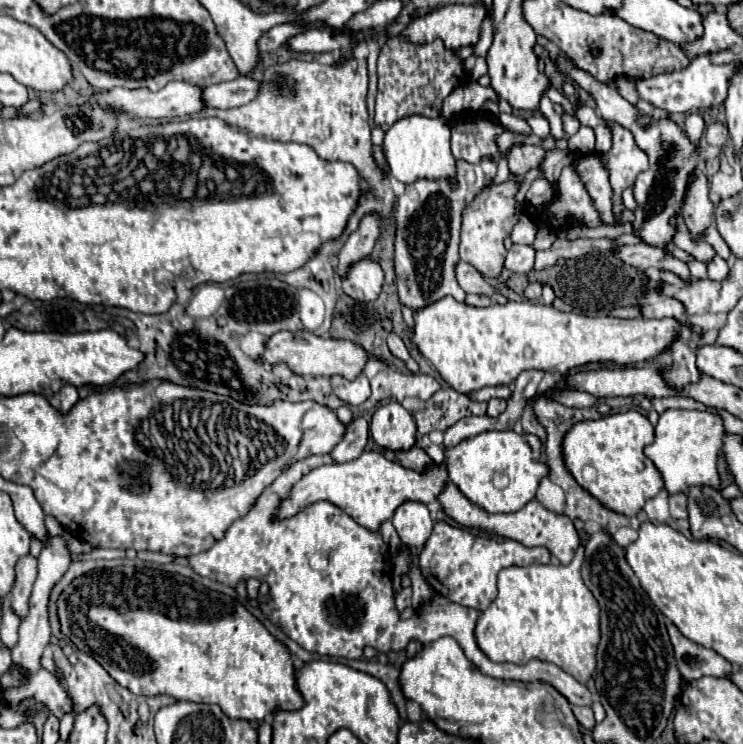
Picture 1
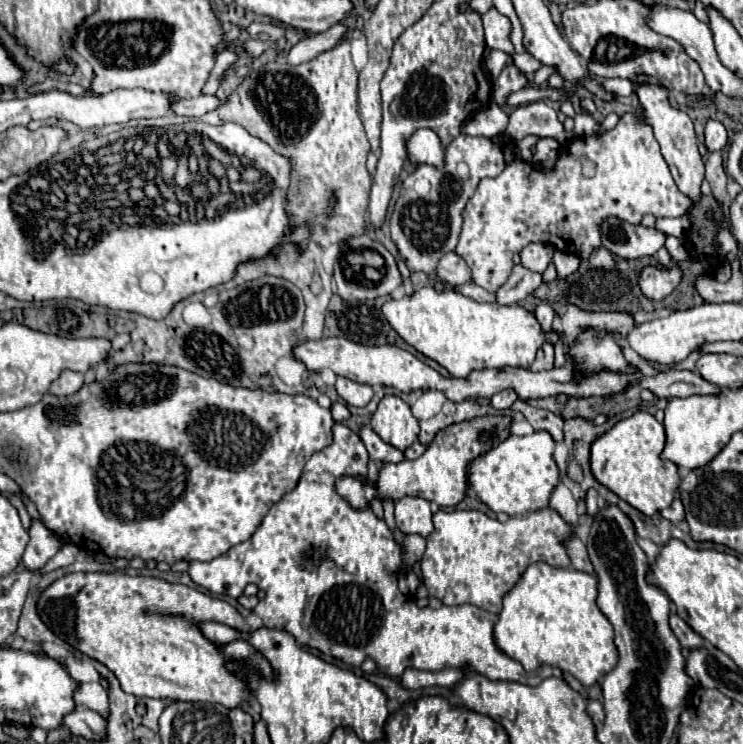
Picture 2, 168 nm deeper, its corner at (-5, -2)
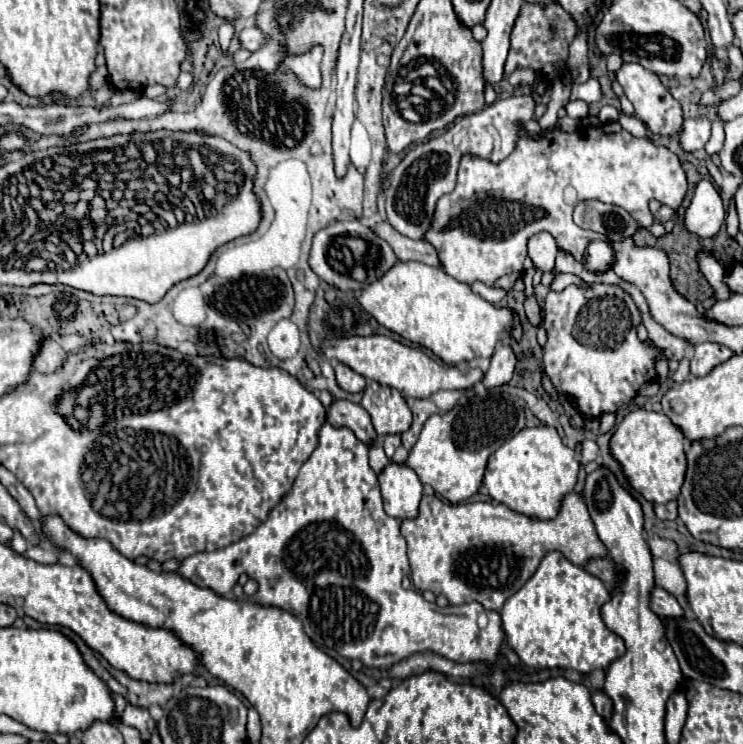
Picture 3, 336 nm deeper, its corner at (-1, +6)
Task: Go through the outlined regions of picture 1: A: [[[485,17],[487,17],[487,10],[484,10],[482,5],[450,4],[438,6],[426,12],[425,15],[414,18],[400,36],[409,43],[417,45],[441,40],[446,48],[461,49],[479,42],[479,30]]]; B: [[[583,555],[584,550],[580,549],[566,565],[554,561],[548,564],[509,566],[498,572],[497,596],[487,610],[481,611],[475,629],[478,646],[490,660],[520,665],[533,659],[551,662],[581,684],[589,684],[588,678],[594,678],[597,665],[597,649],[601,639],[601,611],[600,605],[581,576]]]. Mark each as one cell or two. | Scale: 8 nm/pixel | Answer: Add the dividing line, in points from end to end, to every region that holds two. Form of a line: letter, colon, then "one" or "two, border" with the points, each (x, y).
A: one
B: one

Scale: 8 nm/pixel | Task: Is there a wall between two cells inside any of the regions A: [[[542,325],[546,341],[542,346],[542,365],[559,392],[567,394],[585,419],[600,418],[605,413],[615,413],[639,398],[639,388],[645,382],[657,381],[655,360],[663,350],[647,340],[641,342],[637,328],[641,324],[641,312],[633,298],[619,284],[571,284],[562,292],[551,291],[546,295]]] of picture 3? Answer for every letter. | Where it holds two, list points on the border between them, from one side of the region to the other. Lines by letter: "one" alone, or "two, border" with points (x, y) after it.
A: one

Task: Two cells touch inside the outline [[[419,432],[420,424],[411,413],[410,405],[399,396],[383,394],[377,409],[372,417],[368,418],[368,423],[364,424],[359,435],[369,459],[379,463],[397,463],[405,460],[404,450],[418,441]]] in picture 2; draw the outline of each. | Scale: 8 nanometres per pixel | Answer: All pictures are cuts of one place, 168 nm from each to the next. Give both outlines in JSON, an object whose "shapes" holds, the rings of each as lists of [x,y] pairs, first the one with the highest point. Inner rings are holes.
{"shapes":[[[[383,394],[368,424],[383,442],[401,451],[418,441],[419,421],[399,396]]],[[[368,423],[360,431],[360,438],[367,449],[369,459],[379,463],[397,463],[405,460],[404,451],[383,442]]]]}

